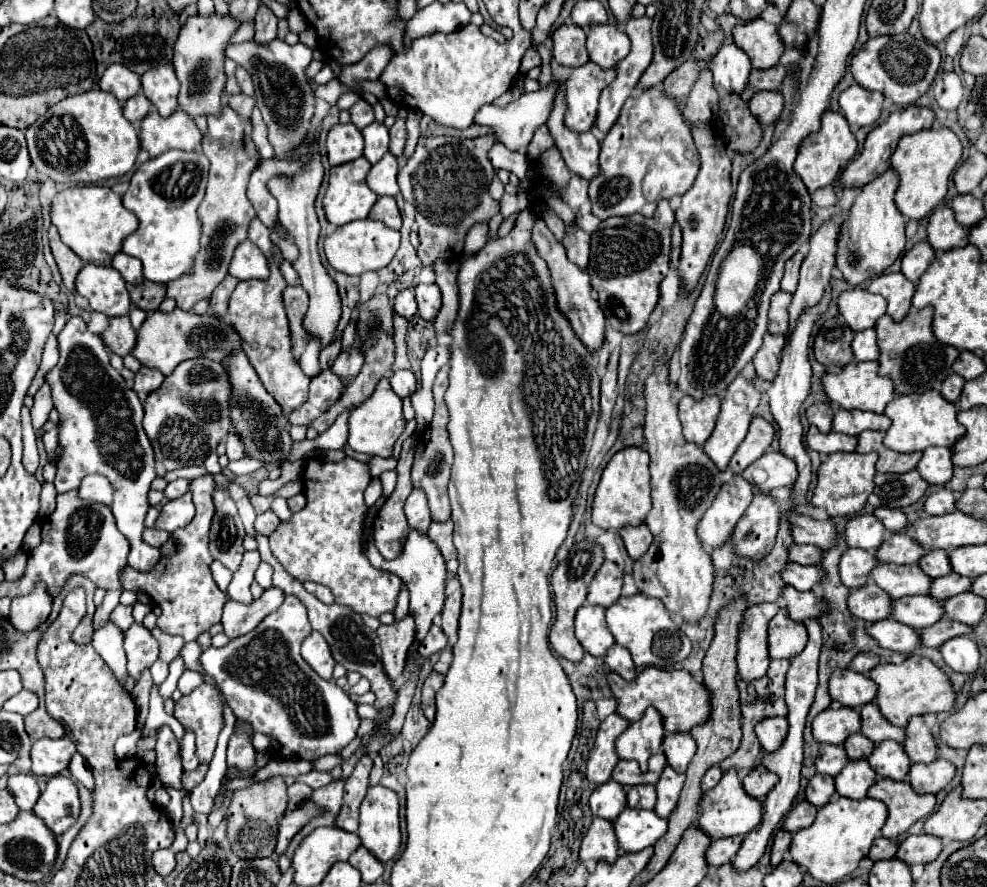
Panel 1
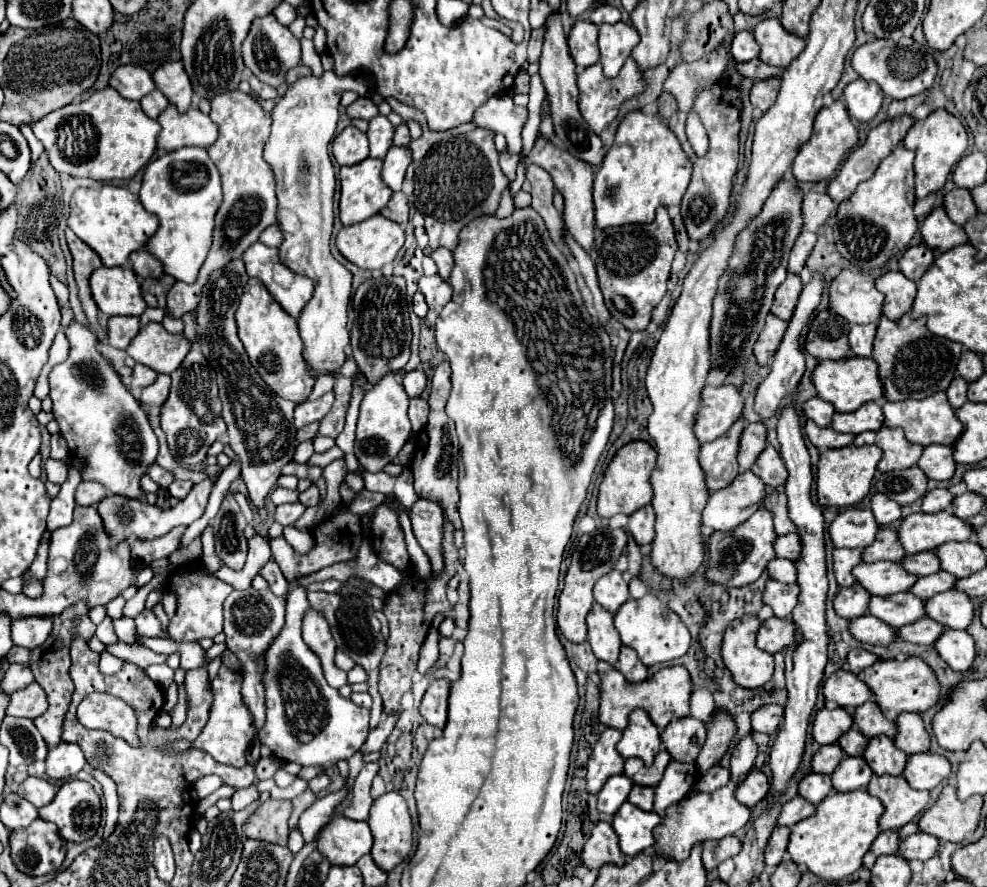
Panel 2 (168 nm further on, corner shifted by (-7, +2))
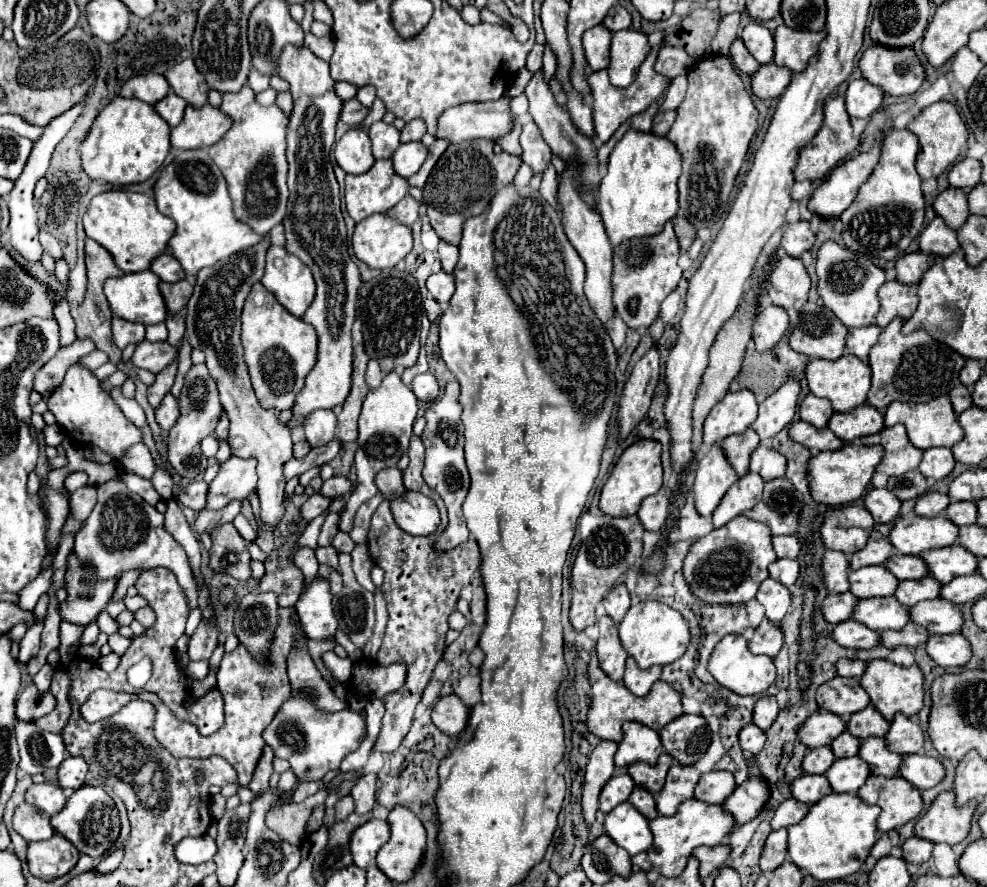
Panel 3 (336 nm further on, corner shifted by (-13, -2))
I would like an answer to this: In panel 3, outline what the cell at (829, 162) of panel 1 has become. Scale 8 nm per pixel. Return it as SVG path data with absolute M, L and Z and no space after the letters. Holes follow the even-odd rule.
M830 96L830 100L824 102L824 122L820 126L820 130L816 132L816 136L798 152L798 162L794 166L794 178L796 180L820 180L826 174L830 174L830 170L842 160L846 158L850 152L854 152L860 144L860 138L856 138L852 134L852 126L850 126L850 116L846 112L844 106L844 98L842 96Z

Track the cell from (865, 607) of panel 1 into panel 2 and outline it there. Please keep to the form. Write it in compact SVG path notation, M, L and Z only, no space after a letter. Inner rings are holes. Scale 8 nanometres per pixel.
M858 584L850 588L840 588L834 598L836 614L846 620L866 614L866 604L870 604L870 594L864 592L864 588L858 588Z

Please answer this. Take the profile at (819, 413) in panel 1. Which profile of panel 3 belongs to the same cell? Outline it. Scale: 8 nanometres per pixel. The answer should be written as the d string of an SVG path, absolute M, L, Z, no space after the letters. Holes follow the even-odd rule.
M808 394L800 406L798 406L798 414L800 414L800 420L816 426L816 428L824 428L832 416L832 406L826 398L818 398L814 394Z

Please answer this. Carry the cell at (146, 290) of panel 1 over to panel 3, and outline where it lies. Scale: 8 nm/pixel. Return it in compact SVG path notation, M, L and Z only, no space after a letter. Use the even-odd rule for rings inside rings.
M182 280L182 282L176 282L176 284L160 282L160 292L162 292L164 300L166 300L168 312L176 314L186 306L188 298L192 296L192 284L188 280Z

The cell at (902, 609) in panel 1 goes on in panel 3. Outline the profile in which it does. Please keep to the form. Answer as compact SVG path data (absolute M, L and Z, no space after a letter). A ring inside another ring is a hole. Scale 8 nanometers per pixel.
M894 596L860 600L852 612L852 618L876 632L900 630L908 624L908 608L904 608Z

